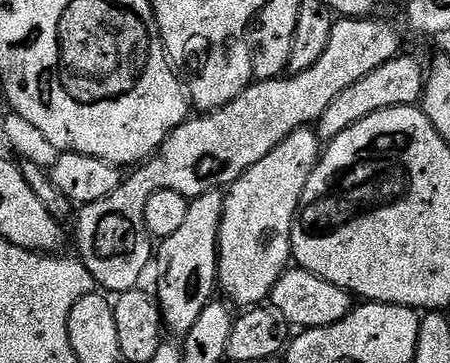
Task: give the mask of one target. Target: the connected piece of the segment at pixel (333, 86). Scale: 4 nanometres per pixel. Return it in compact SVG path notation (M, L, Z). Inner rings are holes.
M341 18L334 23L331 30L331 42L327 42L327 50L323 50L322 56L319 58L319 62L315 62L315 66L311 66L311 70L303 70L298 76L290 76L288 74L281 77L279 80L262 80L260 82L250 83L249 87L241 93L240 96L234 98L233 103L223 106L222 108L214 108L205 116L202 120L196 120L196 118L190 118L185 121L184 124L179 125L173 133L165 139L165 143L144 161L140 166L134 167L133 172L124 177L121 181L121 185L115 189L111 194L107 194L107 198L103 198L99 202L91 202L90 204L82 204L76 209L75 221L77 225L74 226L73 232L71 228L71 236L77 239L77 252L82 264L85 265L85 269L93 275L93 283L98 289L104 290L109 294L120 294L138 287L142 283L141 275L144 274L145 268L141 265L141 236L143 237L142 229L145 227L145 207L147 206L147 198L151 198L151 194L155 194L159 190L175 190L179 194L183 194L187 197L198 196L199 194L207 194L214 190L228 189L229 185L235 183L243 173L251 166L255 166L255 162L259 162L263 158L267 158L267 154L271 154L271 150L275 150L275 146L279 146L279 142L283 142L283 138L287 138L295 130L304 128L306 126L316 125L317 119L323 114L323 110L327 110L327 106L331 106L333 99L339 94L343 94L343 90L347 90L347 86L355 86L355 82L359 82L359 78L363 78L367 74L371 74L371 70L379 70L379 66L383 66L389 60L396 60L401 48L401 36L397 33L397 28L393 24L388 24L385 20L377 20L378 18Z

